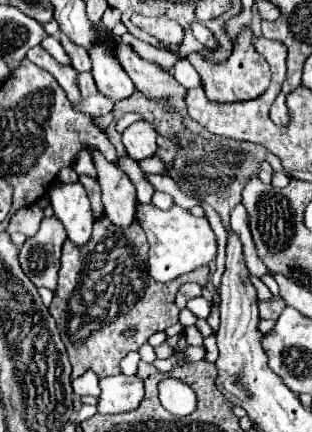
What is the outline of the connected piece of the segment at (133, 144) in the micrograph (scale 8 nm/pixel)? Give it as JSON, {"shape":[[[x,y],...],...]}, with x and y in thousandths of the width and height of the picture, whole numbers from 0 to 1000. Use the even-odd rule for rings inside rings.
{"shape":[[[446,278],[433,287],[420,287],[413,296],[401,296],[394,306],[394,338],[401,338],[401,352],[413,356],[413,366],[426,366],[433,375],[458,370],[458,366],[478,366],[497,356],[503,347],[503,333],[497,333],[497,301]]]}

